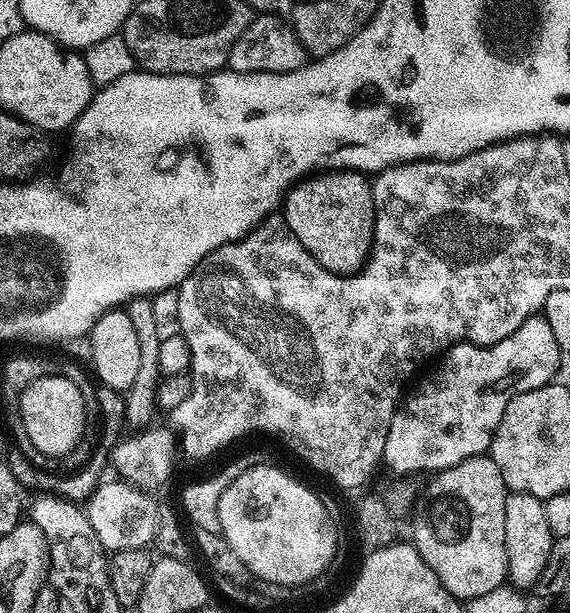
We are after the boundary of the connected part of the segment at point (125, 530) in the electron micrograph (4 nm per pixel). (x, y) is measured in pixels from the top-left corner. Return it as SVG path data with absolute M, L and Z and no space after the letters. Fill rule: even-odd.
M122 479L108 482L103 480L89 497L86 512L94 527L100 545L109 552L125 550L131 547L147 548L154 540L157 529L159 504L152 501L151 494Z

